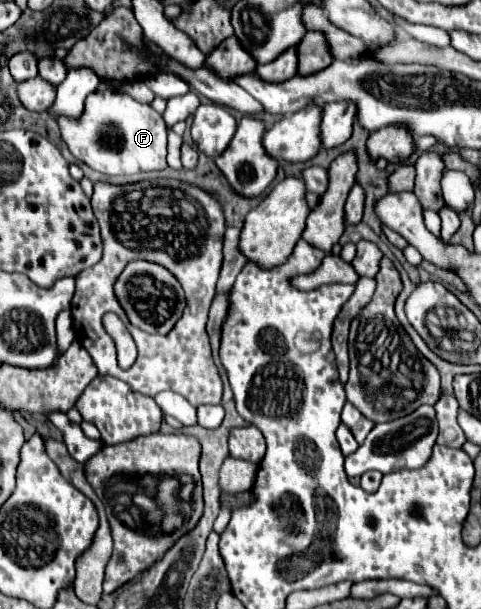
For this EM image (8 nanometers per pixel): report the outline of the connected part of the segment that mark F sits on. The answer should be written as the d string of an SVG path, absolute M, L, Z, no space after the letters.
M94 91L86 99L80 121L68 117L58 117L56 121L70 153L94 171L104 175L132 175L162 171L166 167L166 123L150 105L138 103L130 95Z

